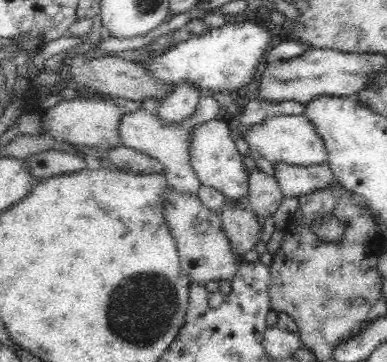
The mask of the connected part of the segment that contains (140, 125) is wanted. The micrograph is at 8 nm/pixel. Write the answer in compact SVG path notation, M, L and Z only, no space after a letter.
M210 94L200 96L198 99L197 111L192 115L189 121L183 121L179 125L163 125L153 112L151 107L143 107L135 110L130 114L122 113L120 120L117 122L117 138L121 146L137 149L143 154L153 157L157 162L165 165L166 181L169 189L176 193L186 193L187 196L195 196L197 198L199 189L201 189L200 180L193 172L191 164L189 164L189 137L191 137L190 129L197 124L207 120L217 118L220 105L217 99Z

